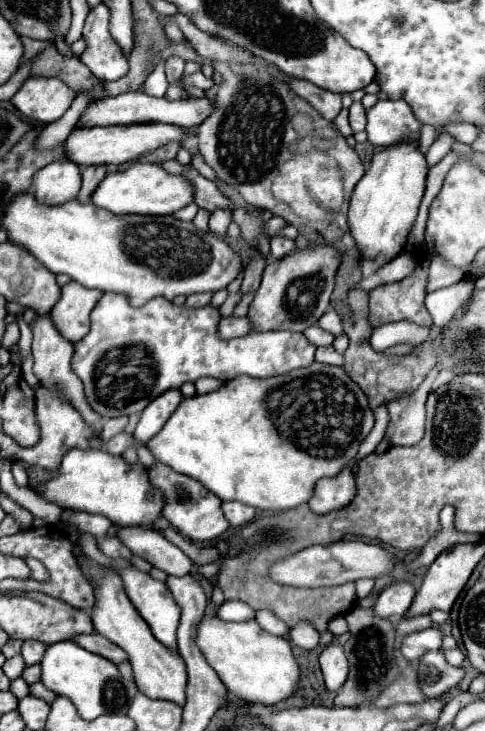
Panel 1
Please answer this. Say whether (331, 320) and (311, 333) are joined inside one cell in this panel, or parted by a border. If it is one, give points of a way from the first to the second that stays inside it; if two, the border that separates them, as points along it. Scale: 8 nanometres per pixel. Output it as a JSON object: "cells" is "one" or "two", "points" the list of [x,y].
{"cells":"two","points":[[318,323],[320,325],[320,328],[323,328],[324,330],[326,330],[326,332],[331,332],[332,334],[335,334],[337,337]]}

